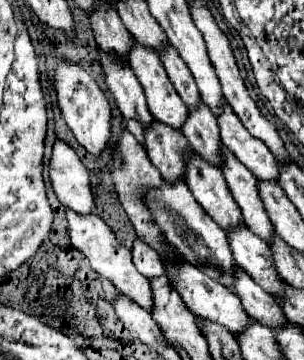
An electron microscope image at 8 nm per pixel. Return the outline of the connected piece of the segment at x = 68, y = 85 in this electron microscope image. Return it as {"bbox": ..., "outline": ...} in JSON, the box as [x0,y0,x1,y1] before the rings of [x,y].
{"bbox":[54,61,112,157],"outline":[[[70,61],[58,63],[54,85],[58,91],[58,107],[62,111],[62,117],[68,123],[68,127],[72,129],[74,137],[88,153],[98,157],[108,147],[110,129],[112,129],[112,111],[110,111],[110,103],[108,103],[104,91],[80,65],[70,63]]]}

